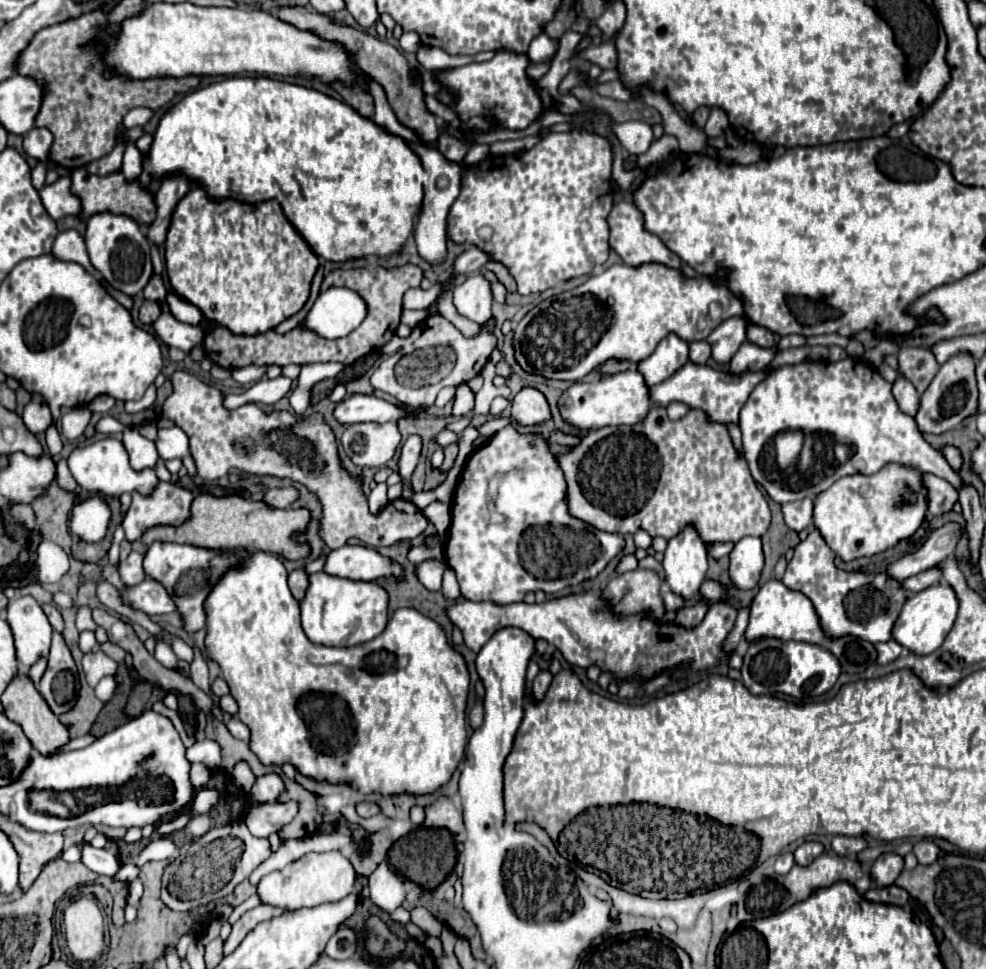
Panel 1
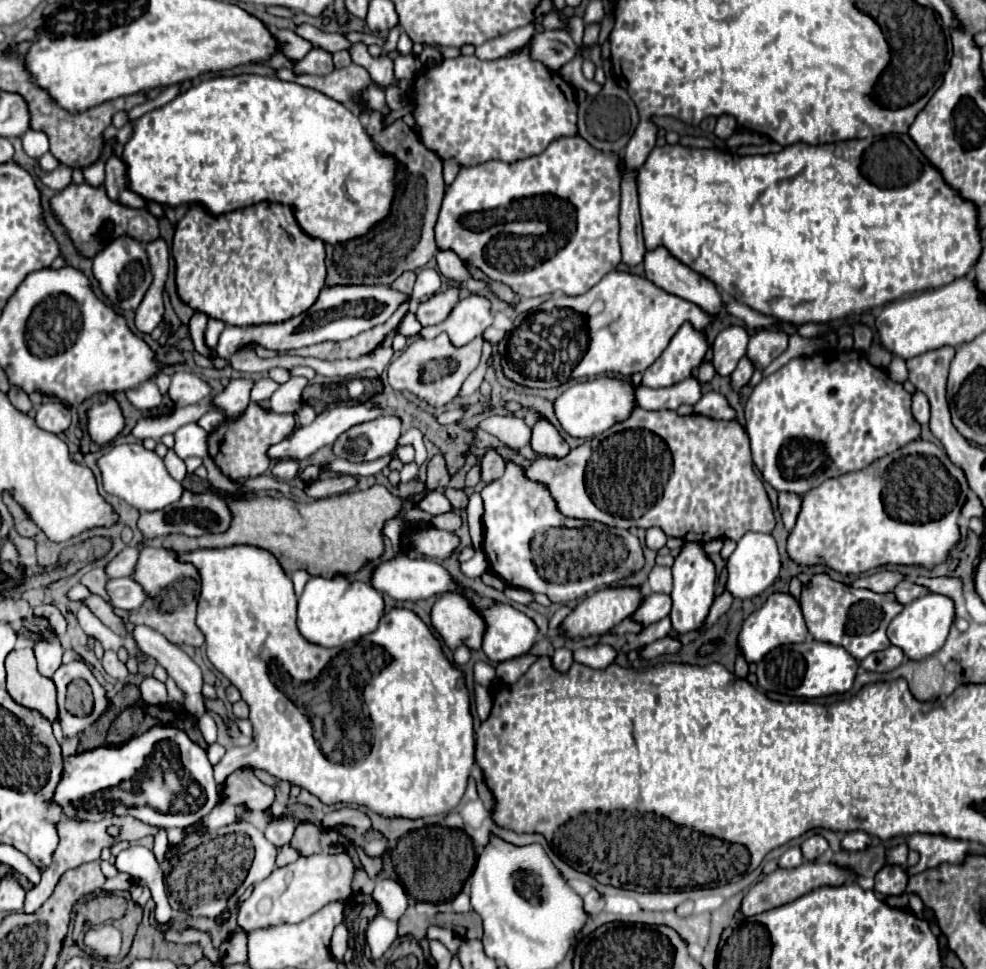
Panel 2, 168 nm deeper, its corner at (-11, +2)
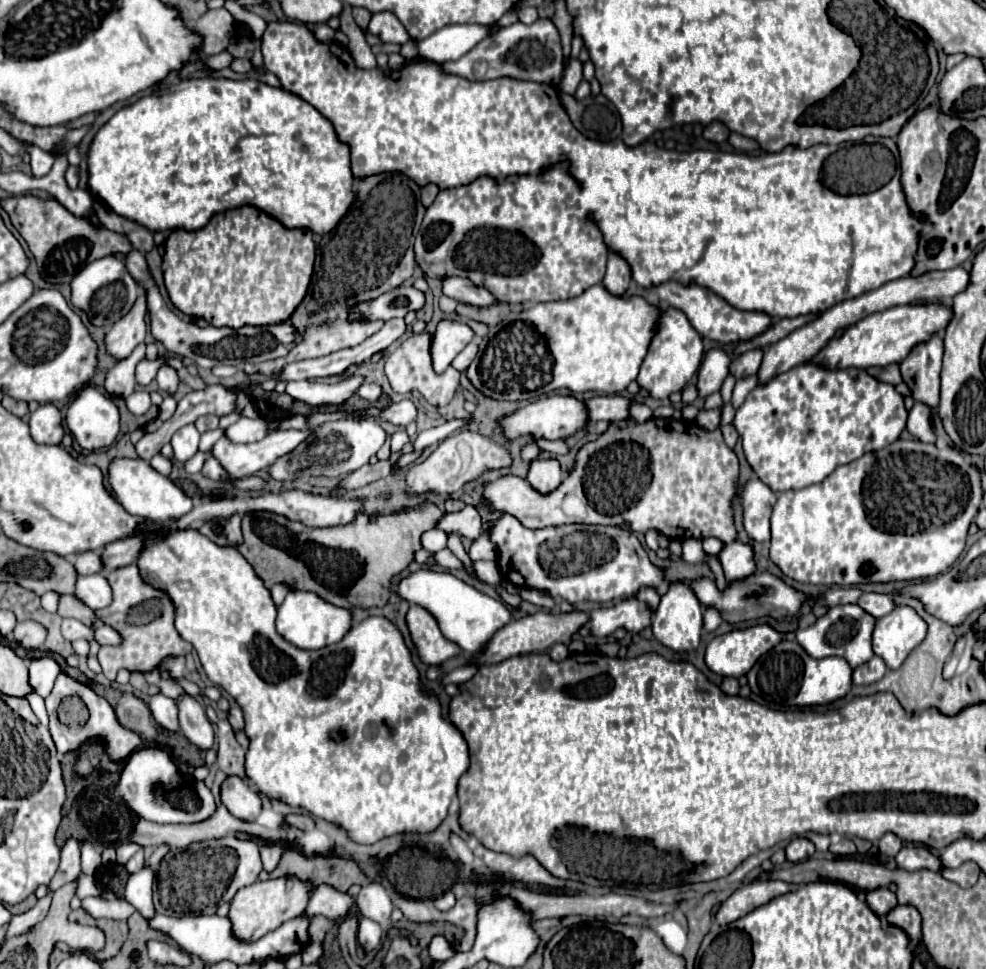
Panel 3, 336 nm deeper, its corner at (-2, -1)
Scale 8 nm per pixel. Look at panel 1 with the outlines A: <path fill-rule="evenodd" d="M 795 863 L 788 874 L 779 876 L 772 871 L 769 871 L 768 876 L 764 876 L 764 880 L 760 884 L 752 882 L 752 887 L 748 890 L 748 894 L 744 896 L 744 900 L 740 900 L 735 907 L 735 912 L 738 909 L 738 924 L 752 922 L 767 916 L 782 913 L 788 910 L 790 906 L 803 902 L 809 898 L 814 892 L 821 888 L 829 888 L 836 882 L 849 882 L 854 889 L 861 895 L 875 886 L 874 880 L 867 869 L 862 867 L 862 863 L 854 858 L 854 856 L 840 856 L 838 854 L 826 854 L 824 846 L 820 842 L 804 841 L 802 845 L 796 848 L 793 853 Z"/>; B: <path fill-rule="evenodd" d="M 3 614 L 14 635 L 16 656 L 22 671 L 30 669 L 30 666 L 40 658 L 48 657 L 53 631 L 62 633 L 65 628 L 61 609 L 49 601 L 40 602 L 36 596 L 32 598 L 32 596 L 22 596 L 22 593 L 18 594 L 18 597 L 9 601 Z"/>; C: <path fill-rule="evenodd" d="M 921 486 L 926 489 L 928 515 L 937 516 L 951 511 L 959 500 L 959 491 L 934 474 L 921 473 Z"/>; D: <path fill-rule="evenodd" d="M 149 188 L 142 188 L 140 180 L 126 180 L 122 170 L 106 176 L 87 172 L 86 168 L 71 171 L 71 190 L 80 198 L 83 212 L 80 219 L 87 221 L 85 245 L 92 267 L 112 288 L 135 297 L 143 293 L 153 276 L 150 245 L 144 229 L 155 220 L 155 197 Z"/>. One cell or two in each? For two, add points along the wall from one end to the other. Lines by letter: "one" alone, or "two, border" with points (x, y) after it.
A: two, border (824, 853), (822, 852), (807, 865), (795, 863)
B: two, border (42, 602), (41, 609), (53, 630)
C: one
D: two, border (85, 219), (93, 213), (101, 211), (125, 213), (144, 228)

